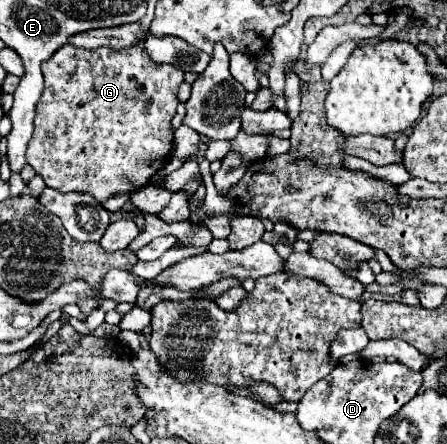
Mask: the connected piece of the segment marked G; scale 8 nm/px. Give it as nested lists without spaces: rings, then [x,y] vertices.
[[[143,41],[131,49],[79,49],[63,45],[51,59],[43,61],[45,91],[37,105],[35,131],[27,147],[27,163],[45,183],[59,191],[81,191],[93,195],[99,203],[119,193],[133,193],[149,183],[163,169],[173,153],[175,131],[171,119],[179,105],[177,89],[183,83],[183,71],[173,65],[155,65],[143,49]]]

